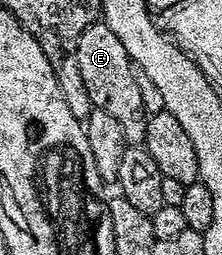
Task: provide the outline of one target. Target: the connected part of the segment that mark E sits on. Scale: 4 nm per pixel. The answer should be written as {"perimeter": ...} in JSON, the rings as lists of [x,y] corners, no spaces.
{"perimeter":[[[103,22],[82,30],[82,38],[78,38],[76,57],[78,71],[82,73],[82,82],[86,85],[86,94],[90,94],[92,107],[106,110],[106,114],[118,118],[124,139],[129,145],[143,145],[148,116],[142,106],[142,90],[138,90],[137,69],[126,54],[126,46],[122,46],[121,40],[114,35],[114,30],[110,30],[110,26]]]}

